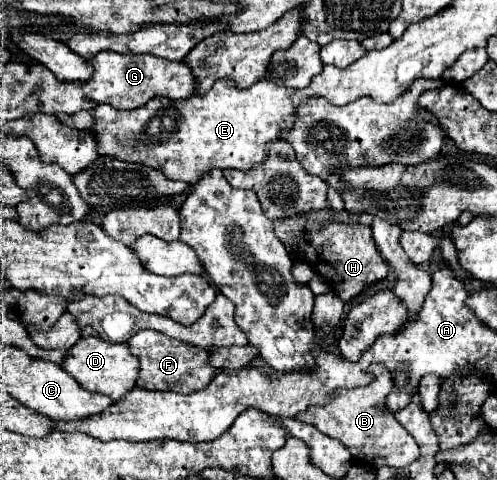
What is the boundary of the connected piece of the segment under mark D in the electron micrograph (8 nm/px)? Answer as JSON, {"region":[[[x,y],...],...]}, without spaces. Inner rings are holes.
{"region":[[[87,337],[79,339],[63,359],[61,367],[75,377],[77,383],[81,383],[87,391],[103,393],[113,397],[113,401],[119,401],[125,393],[129,393],[135,387],[137,373],[139,373],[139,361],[129,353],[127,343],[109,343],[101,337]]]}

